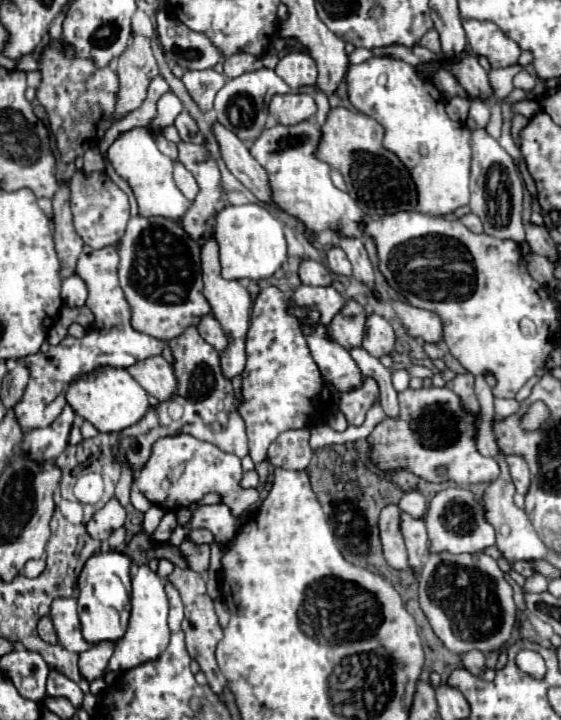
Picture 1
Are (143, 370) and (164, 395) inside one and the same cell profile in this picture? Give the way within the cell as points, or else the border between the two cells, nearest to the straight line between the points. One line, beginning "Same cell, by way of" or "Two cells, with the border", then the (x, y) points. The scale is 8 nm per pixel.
Same cell, by way of (154, 386)

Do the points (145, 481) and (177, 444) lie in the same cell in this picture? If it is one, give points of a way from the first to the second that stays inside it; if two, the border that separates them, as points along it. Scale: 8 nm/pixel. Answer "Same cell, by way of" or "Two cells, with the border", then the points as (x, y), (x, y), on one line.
Same cell, by way of (162, 461)

